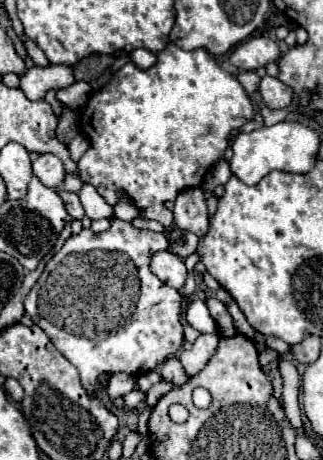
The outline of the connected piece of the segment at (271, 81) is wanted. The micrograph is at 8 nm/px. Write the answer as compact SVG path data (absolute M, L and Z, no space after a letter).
M265 75L261 79L259 93L261 93L263 101L267 103L267 107L271 107L271 109L283 109L293 103L293 89L289 89L289 85L279 81L277 77Z

